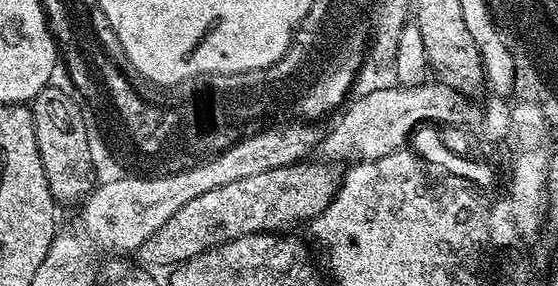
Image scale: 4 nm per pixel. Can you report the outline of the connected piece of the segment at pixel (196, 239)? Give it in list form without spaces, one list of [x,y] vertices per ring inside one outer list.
[[[298,160],[291,165],[241,177],[195,196],[169,216],[135,252],[143,268],[174,267],[181,262],[249,233],[278,231],[295,220],[310,221],[321,214],[337,193],[339,174],[330,163]]]

